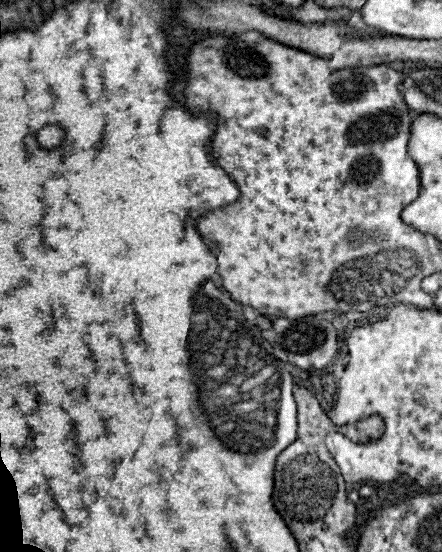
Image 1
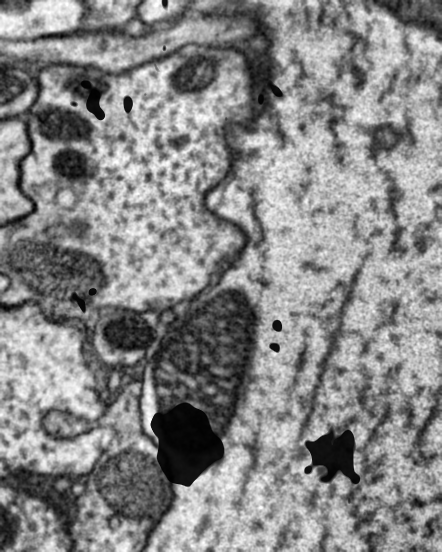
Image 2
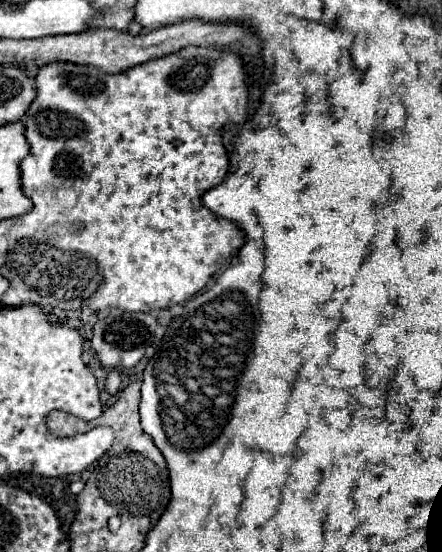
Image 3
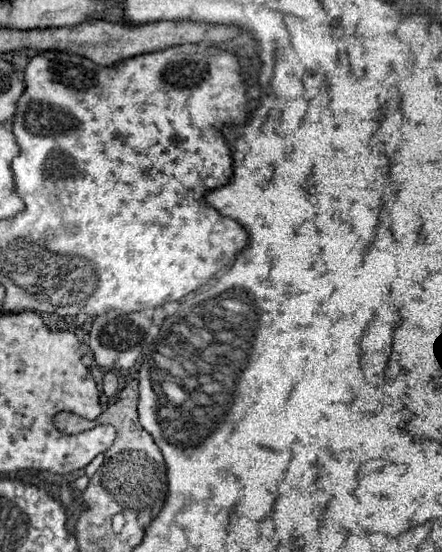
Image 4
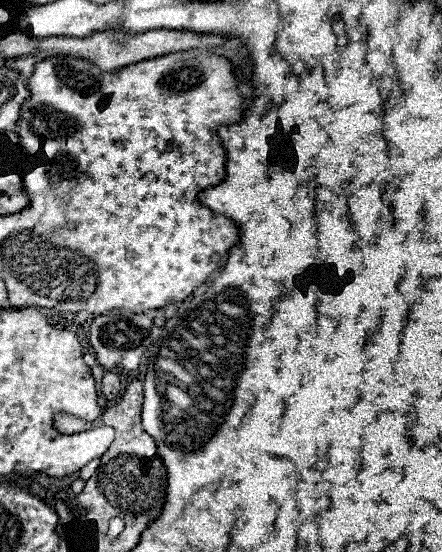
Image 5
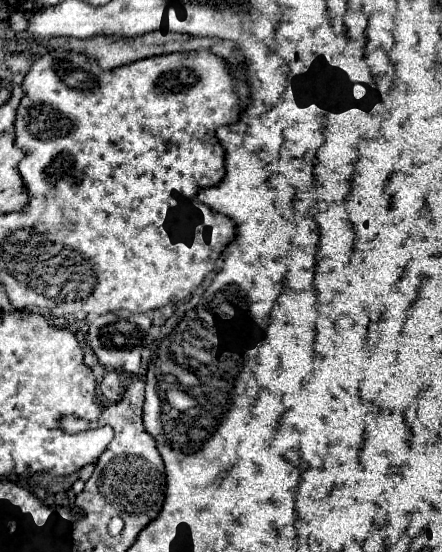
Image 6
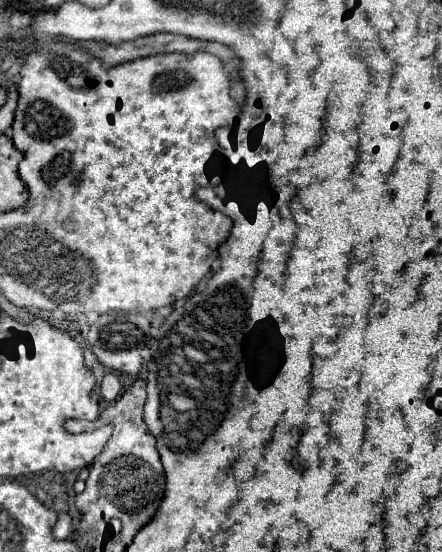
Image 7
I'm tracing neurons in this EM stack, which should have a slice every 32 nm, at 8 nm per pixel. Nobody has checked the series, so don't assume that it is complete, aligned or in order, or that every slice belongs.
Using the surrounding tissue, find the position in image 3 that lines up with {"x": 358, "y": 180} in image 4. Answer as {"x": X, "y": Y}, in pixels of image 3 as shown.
{"x": 358, "y": 175}

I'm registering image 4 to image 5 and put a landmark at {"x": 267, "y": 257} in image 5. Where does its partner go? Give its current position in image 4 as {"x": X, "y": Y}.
{"x": 273, "y": 259}

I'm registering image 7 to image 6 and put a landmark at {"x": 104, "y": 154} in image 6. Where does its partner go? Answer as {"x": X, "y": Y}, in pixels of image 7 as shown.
{"x": 104, "y": 154}

